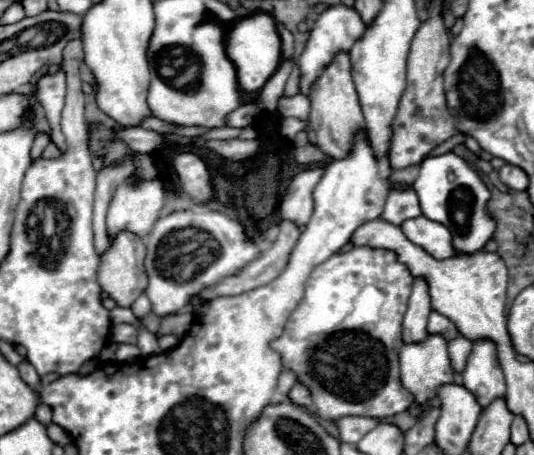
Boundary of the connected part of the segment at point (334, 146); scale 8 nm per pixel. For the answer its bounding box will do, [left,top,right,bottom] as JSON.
[310,54,364,160]

